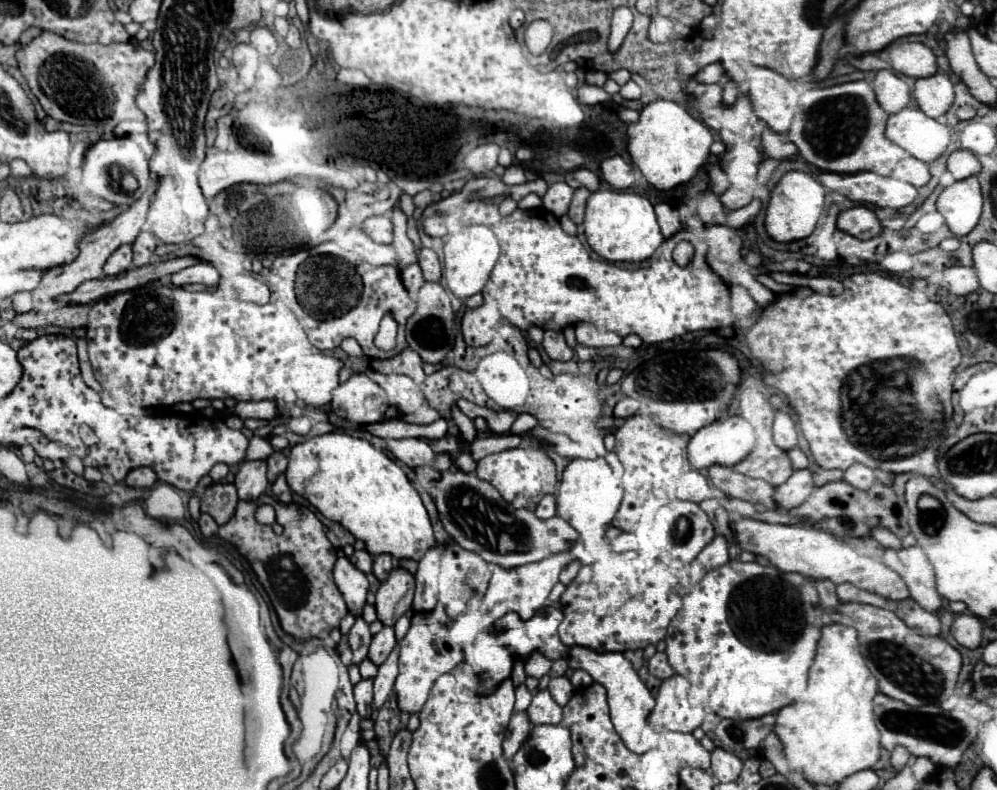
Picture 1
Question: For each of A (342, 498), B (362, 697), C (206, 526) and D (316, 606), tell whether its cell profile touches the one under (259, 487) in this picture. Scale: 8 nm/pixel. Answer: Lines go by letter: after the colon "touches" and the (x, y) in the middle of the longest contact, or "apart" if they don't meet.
A: apart
B: apart
C: apart
D: touches (253, 499)

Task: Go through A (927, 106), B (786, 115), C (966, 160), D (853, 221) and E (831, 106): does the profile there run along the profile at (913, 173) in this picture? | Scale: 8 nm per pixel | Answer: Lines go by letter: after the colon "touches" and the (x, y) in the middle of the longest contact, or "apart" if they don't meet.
A: apart
B: apart
C: apart
D: apart
E: touches (896, 165)

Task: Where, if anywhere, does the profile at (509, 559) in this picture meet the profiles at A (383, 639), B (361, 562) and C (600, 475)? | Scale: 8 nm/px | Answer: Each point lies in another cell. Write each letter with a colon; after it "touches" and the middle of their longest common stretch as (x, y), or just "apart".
A: apart
B: apart
C: touches (570, 525)

